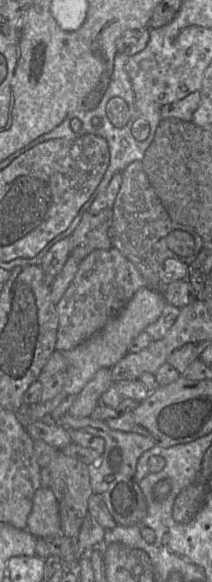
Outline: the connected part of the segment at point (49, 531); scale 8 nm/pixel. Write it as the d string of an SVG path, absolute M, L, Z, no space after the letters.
M40 487L35 492L26 530L35 538L53 538L61 534L59 505L50 488Z

